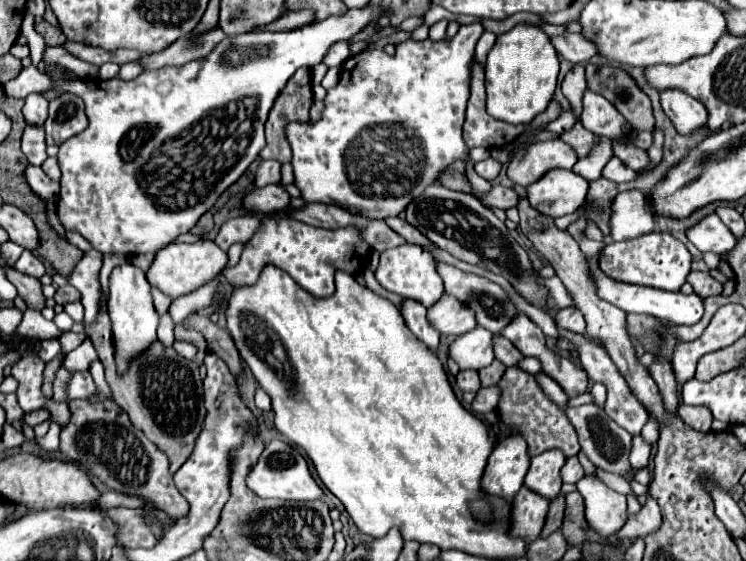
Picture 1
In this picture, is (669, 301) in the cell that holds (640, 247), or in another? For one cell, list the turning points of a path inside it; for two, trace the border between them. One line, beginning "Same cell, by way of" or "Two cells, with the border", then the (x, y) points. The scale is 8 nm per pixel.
Two cells, with the border (596, 265), (609, 278), (614, 278), (619, 280), (619, 282), (650, 286), (651, 288), (660, 288), (669, 292), (679, 291)

